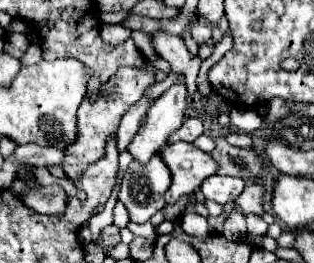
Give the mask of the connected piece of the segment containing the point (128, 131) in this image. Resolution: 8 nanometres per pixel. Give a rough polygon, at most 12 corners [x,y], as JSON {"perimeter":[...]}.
{"perimeter":[[141,98],[123,118],[117,130],[119,153],[126,150],[137,132],[139,120],[149,110]]}

